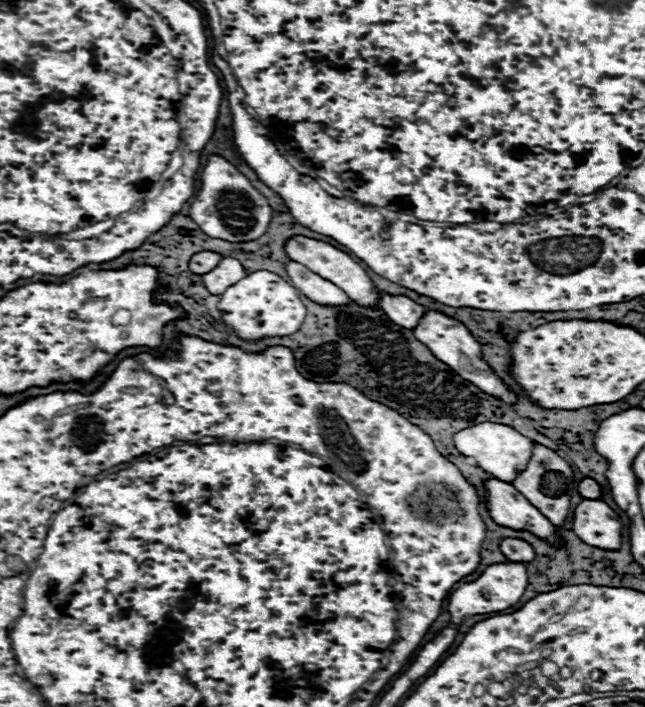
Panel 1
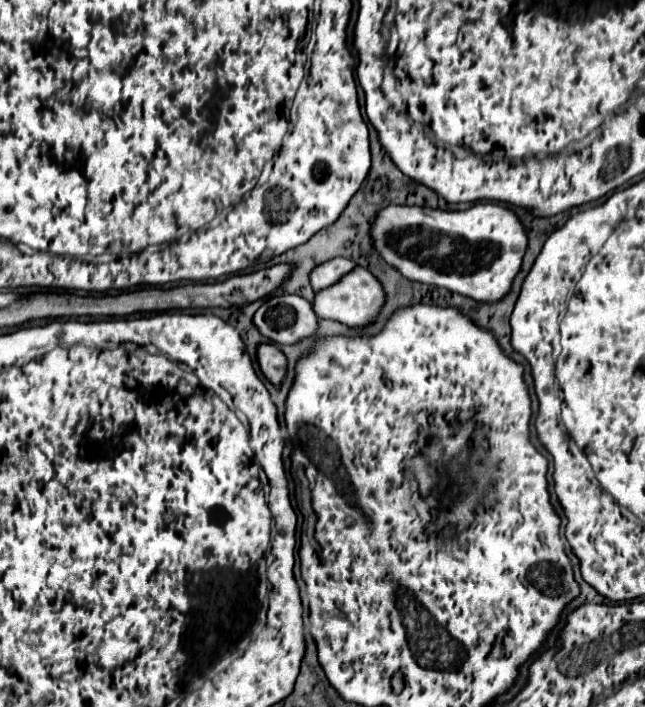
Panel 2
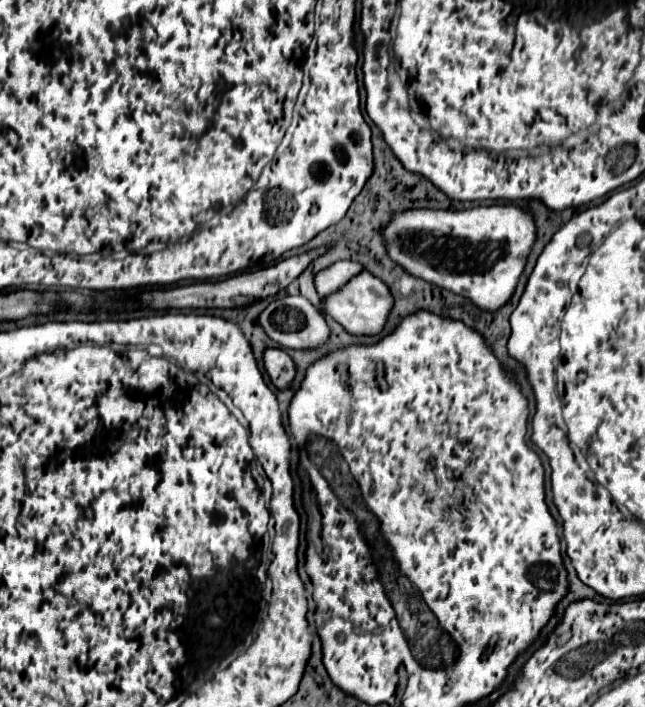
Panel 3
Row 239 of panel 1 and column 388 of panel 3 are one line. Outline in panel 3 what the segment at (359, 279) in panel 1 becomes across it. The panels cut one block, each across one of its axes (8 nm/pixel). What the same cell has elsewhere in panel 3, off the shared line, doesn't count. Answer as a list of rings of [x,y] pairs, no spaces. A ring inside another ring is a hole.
[[[368,270],[358,272],[342,288],[338,288],[336,292],[322,298],[322,314],[332,316],[350,334],[356,334],[356,336],[378,334],[386,322],[390,308],[392,308],[392,294],[388,292],[386,284],[380,278],[372,276]]]

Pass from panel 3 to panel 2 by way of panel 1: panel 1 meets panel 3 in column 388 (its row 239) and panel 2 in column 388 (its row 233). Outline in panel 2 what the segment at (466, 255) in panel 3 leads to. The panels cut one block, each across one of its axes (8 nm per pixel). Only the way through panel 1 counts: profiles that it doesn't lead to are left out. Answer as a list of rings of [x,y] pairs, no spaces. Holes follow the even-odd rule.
[[[490,202],[462,212],[390,204],[376,212],[370,240],[380,258],[408,280],[446,288],[478,302],[500,300],[510,290],[528,242],[516,214]]]

